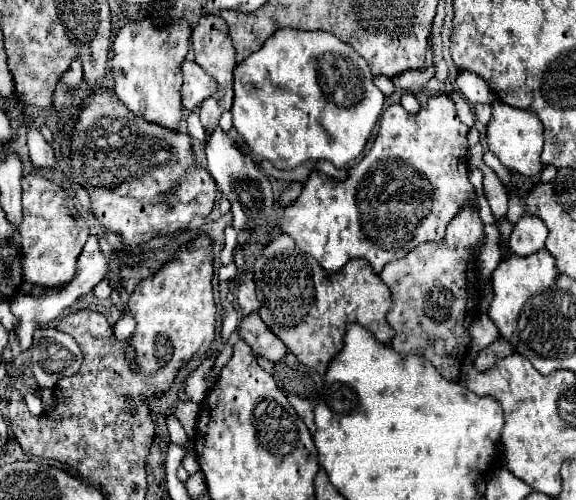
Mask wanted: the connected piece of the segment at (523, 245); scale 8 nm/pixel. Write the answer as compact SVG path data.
M525 212L513 226L513 232L509 236L509 246L517 256L529 256L543 248L545 238L547 238L545 224L537 216Z

